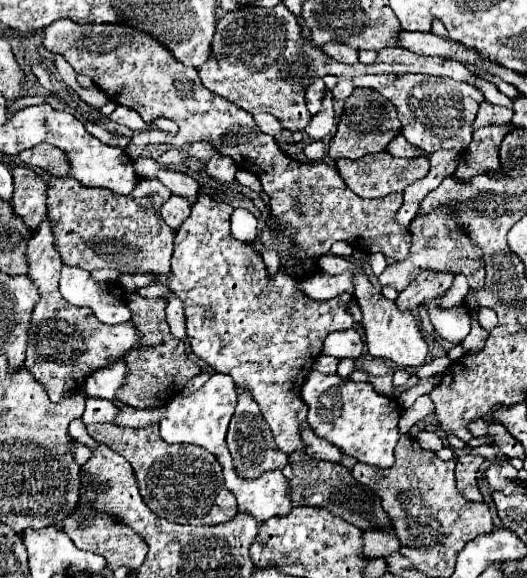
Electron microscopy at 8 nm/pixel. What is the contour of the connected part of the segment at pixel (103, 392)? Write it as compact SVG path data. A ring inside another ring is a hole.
M116 363L114 367L110 367L106 371L96 371L96 375L90 375L90 379L86 379L84 393L88 397L100 397L100 399L108 399L108 401L124 405L116 397L116 391L124 385L126 371L128 371L126 363Z

